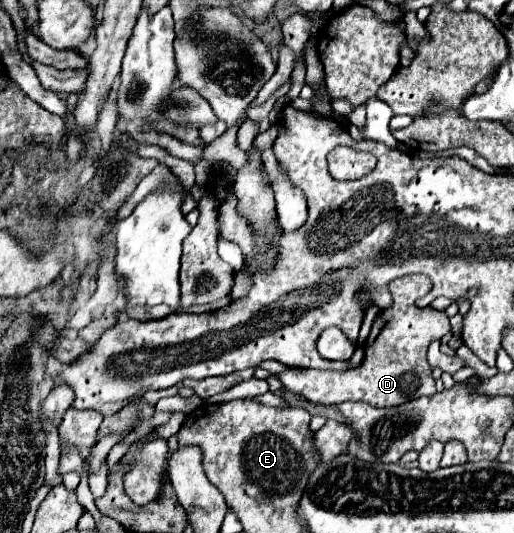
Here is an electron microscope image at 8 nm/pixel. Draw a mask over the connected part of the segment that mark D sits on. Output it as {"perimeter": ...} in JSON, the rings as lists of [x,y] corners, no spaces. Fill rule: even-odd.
{"perimeter":[[[424,274],[404,276],[404,278],[396,278],[394,282],[390,282],[390,294],[394,298],[394,304],[388,310],[380,312],[378,318],[374,320],[374,326],[372,326],[370,336],[366,340],[364,360],[362,360],[362,364],[358,368],[344,370],[344,372],[312,370],[312,368],[288,368],[286,372],[280,374],[280,380],[292,392],[298,392],[306,400],[318,402],[318,404],[342,404],[346,400],[354,400],[354,402],[362,400],[362,402],[368,402],[370,406],[376,406],[376,408],[386,408],[386,406],[390,408],[390,406],[400,406],[404,402],[408,402],[408,400],[424,396],[426,394],[424,386],[434,386],[432,368],[430,368],[430,364],[426,360],[426,350],[428,350],[432,340],[442,338],[444,334],[450,332],[450,321],[444,311],[434,310],[434,308],[416,308],[414,306],[414,302],[422,294],[428,294],[430,288],[432,288],[432,282]]]}

